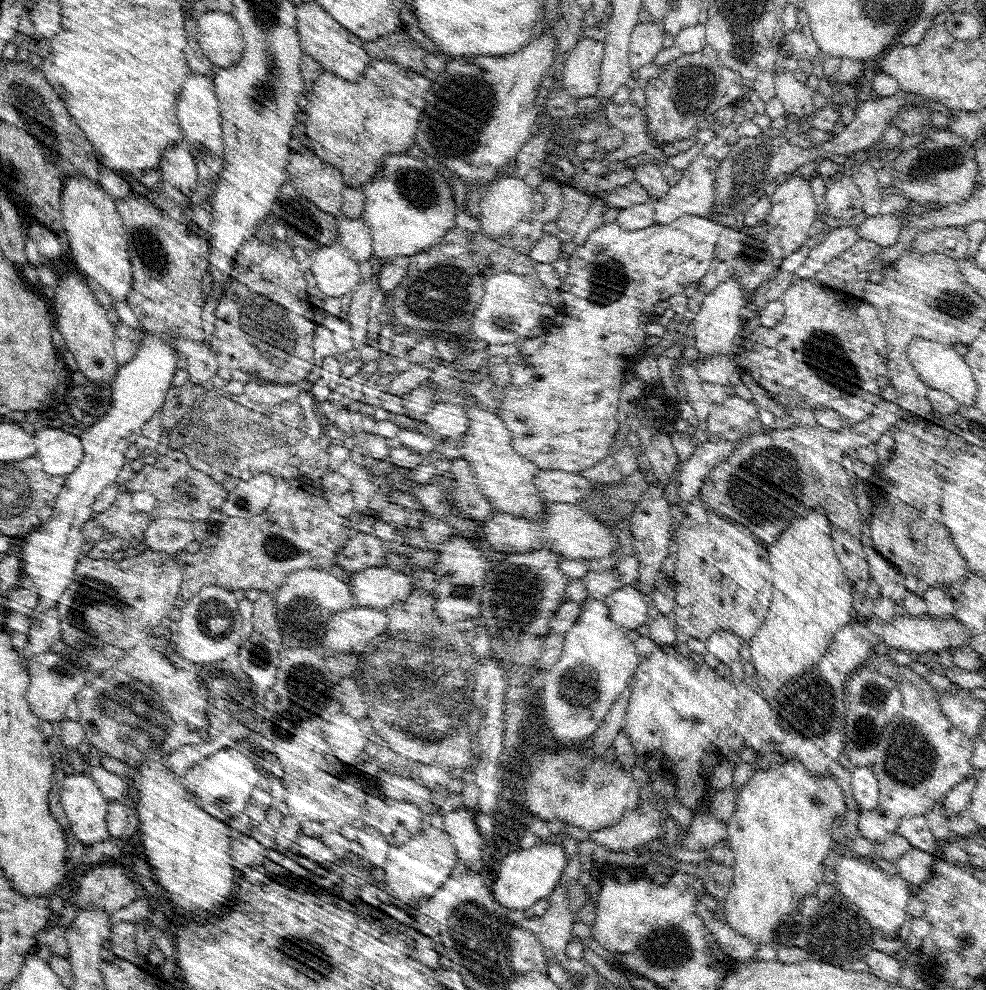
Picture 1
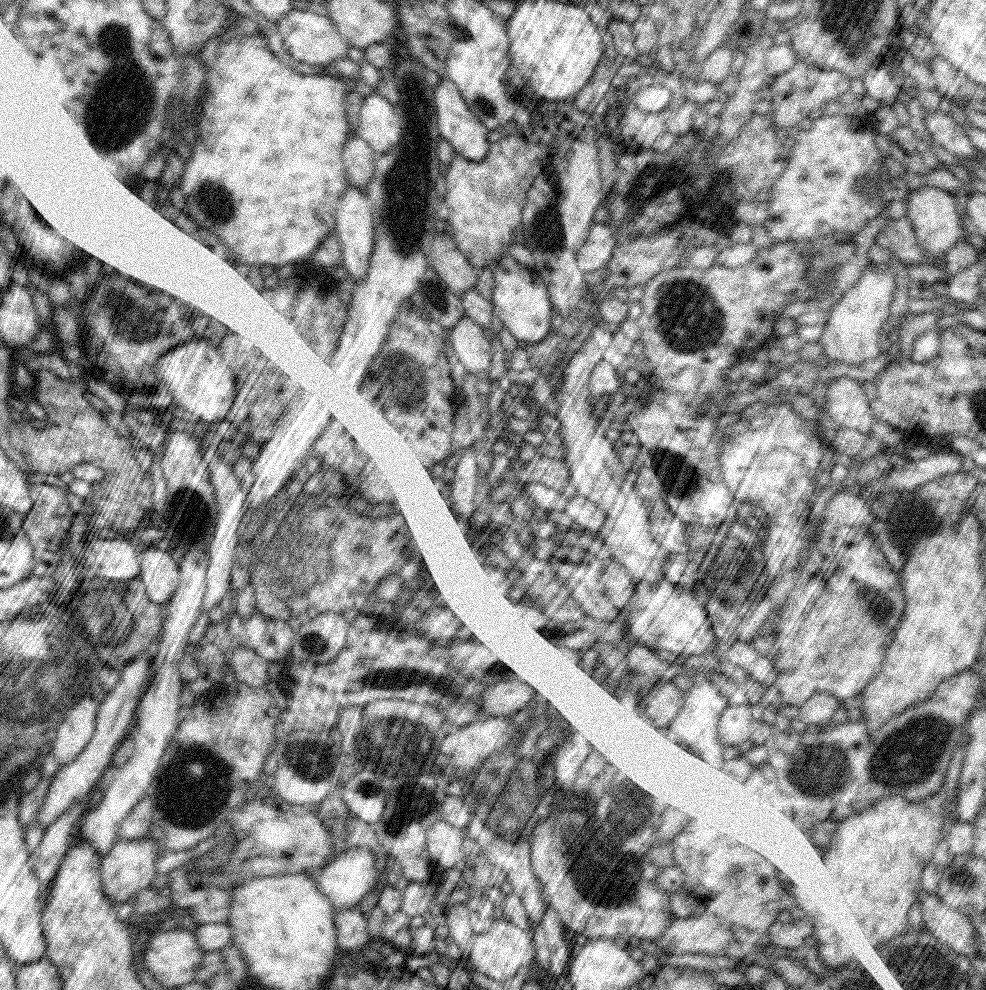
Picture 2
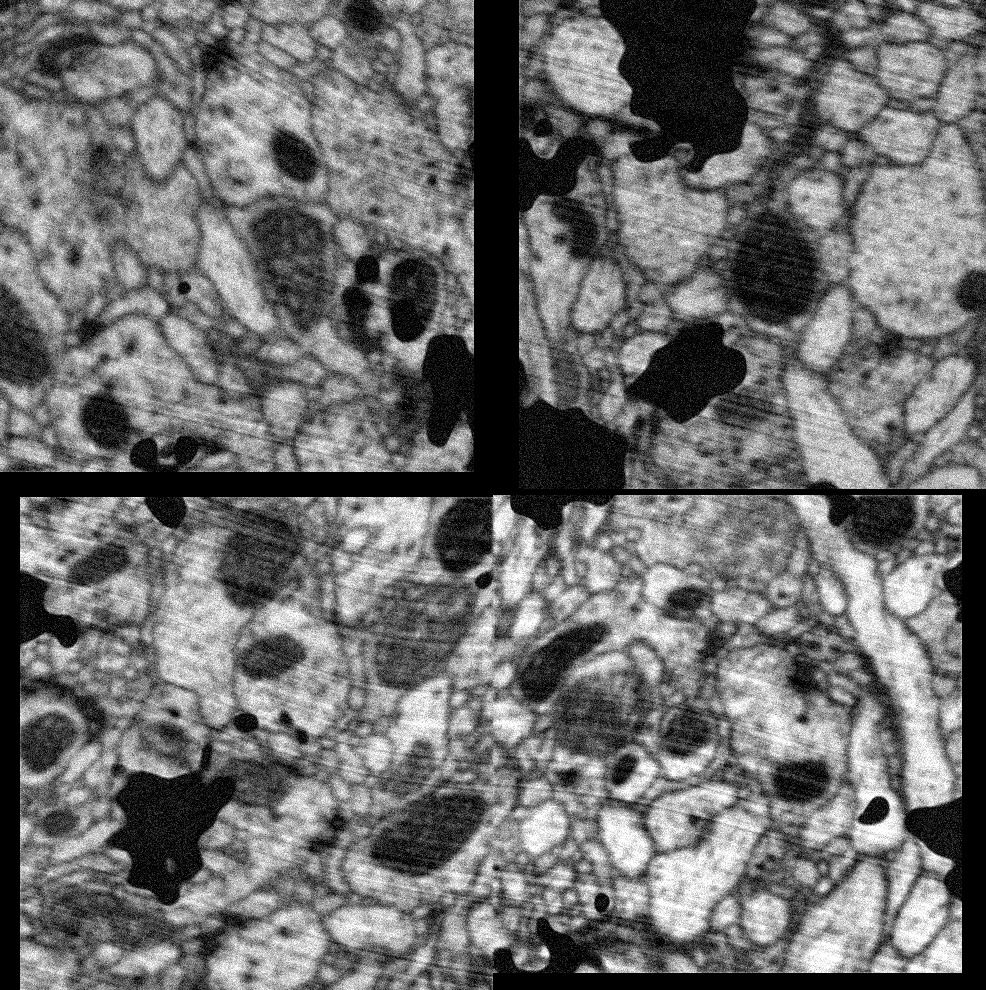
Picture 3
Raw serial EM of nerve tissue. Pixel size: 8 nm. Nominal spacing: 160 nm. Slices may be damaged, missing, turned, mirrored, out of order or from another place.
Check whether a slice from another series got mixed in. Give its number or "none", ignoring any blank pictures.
none

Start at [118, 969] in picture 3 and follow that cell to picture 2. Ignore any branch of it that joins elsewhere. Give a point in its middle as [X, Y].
[747, 855]

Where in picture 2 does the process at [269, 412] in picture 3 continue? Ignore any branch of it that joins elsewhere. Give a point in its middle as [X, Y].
[847, 400]

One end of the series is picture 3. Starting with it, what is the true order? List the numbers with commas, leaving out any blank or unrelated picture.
3, 2, 1

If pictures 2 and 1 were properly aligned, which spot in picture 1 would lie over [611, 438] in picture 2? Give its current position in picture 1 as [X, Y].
[490, 348]

